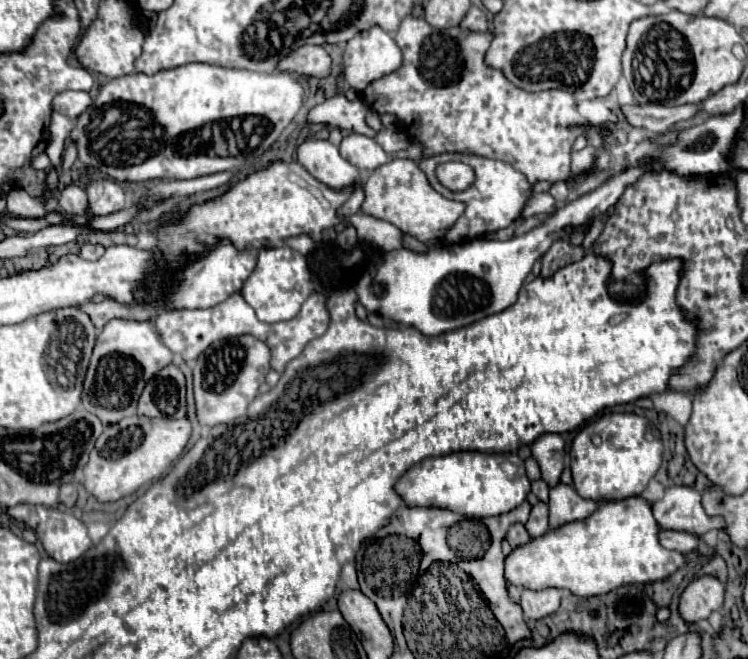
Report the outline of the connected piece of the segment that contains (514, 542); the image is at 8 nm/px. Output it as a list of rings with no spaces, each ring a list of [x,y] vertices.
[[[514,523],[514,525],[510,527],[510,531],[506,533],[506,539],[510,541],[512,547],[518,547],[518,545],[528,543],[528,541],[530,541],[530,535],[528,535],[528,531],[524,529],[522,523]]]

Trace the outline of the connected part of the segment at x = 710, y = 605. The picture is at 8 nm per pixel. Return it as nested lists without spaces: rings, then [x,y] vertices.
[[[702,575],[684,589],[680,597],[680,615],[688,623],[698,623],[700,619],[708,619],[708,615],[722,607],[726,585],[712,575]]]

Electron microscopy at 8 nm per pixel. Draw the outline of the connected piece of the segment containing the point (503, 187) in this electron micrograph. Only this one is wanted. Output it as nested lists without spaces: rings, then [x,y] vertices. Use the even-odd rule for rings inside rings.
[[[442,153],[442,155],[434,155],[434,157],[426,157],[418,161],[418,167],[422,167],[424,175],[428,177],[428,183],[442,195],[446,195],[452,201],[460,201],[466,203],[464,213],[460,215],[458,223],[454,223],[454,227],[446,233],[444,241],[446,243],[464,243],[470,239],[478,239],[487,233],[497,231],[508,227],[512,221],[516,221],[522,215],[522,209],[526,207],[526,199],[532,195],[532,185],[528,183],[528,179],[516,171],[514,167],[510,167],[510,163],[498,161],[498,159],[486,159],[480,155],[460,155],[460,153]],[[446,161],[462,161],[468,163],[474,171],[476,171],[476,181],[470,189],[454,193],[448,191],[446,187],[442,187],[434,175],[436,165],[446,163]]]

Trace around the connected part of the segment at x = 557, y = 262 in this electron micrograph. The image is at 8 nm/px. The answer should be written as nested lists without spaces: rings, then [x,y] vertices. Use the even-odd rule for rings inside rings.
[[[558,239],[542,257],[542,277],[550,279],[558,269],[566,267],[568,263],[576,263],[582,257],[584,257],[582,247],[570,245],[568,239]]]

